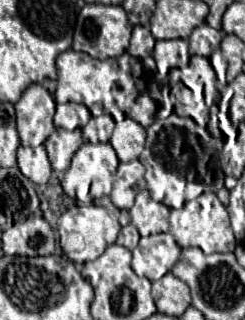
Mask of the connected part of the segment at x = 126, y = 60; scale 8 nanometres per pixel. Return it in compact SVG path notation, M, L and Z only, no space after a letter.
M67 50L61 56L57 56L55 100L57 102L85 104L93 116L99 116L99 114L105 112L103 96L113 96L115 89L122 89L124 93L140 95L146 91L148 83L148 73L145 73L141 61L131 56L128 52L124 52L118 58L102 61L95 60L91 56L85 56L85 52L75 52L75 50Z

